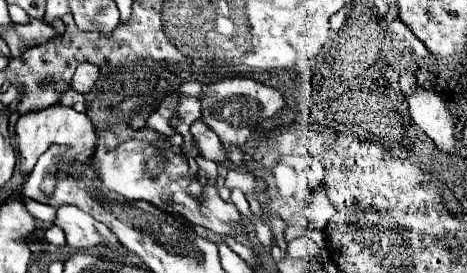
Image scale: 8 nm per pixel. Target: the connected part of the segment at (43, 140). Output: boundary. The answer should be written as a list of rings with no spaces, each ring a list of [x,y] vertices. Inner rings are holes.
[[[52,104],[42,110],[34,110],[28,114],[22,114],[16,122],[16,144],[18,144],[18,154],[20,154],[20,170],[24,176],[32,170],[36,164],[38,156],[48,150],[50,144],[66,144],[70,152],[66,158],[78,158],[78,160],[88,160],[94,150],[96,150],[96,136],[92,132],[92,124],[86,114],[76,112],[70,106],[62,104]]]

